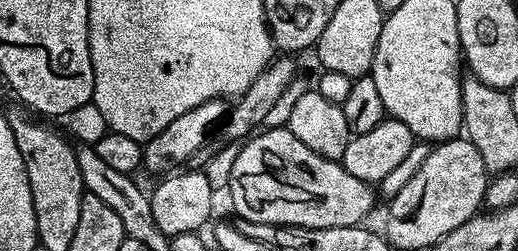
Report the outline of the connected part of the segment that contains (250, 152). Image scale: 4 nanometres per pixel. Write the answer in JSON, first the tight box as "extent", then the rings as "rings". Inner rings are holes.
{"extent":[228,127,376,228],"rings":[[[267,127],[257,134],[251,135],[242,144],[242,149],[233,163],[228,196],[234,203],[236,211],[240,212],[243,220],[289,222],[292,226],[322,228],[322,227],[352,227],[356,222],[365,221],[364,218],[373,210],[370,197],[376,192],[371,185],[360,178],[352,178],[344,170],[341,162],[331,162],[320,154],[308,150],[304,142],[296,138],[288,130],[275,132]]]}

